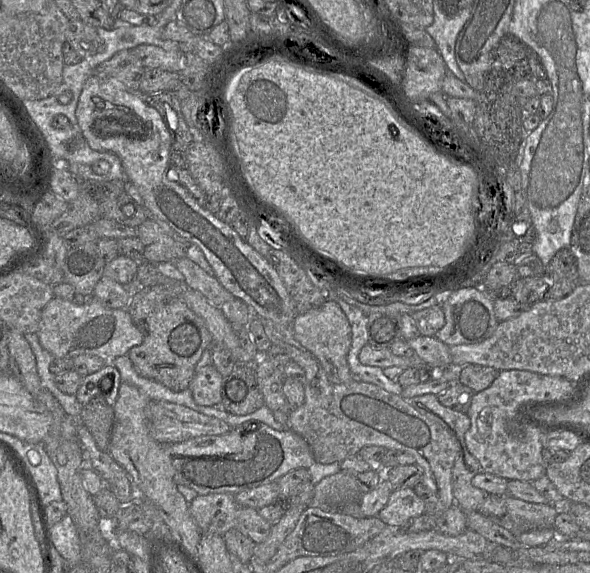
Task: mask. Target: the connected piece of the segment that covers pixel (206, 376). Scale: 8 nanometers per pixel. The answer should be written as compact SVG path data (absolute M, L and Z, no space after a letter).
M213 365L197 371L189 385L193 399L201 406L220 406L223 377Z

